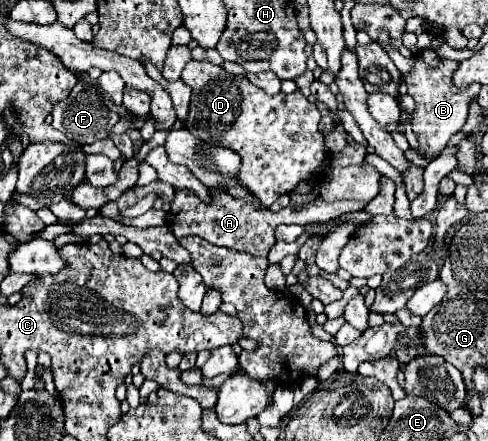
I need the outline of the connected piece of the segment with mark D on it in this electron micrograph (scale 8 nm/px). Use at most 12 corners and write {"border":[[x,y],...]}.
{"border":[[190,60],[186,128],[270,208],[328,160],[320,112]]}

